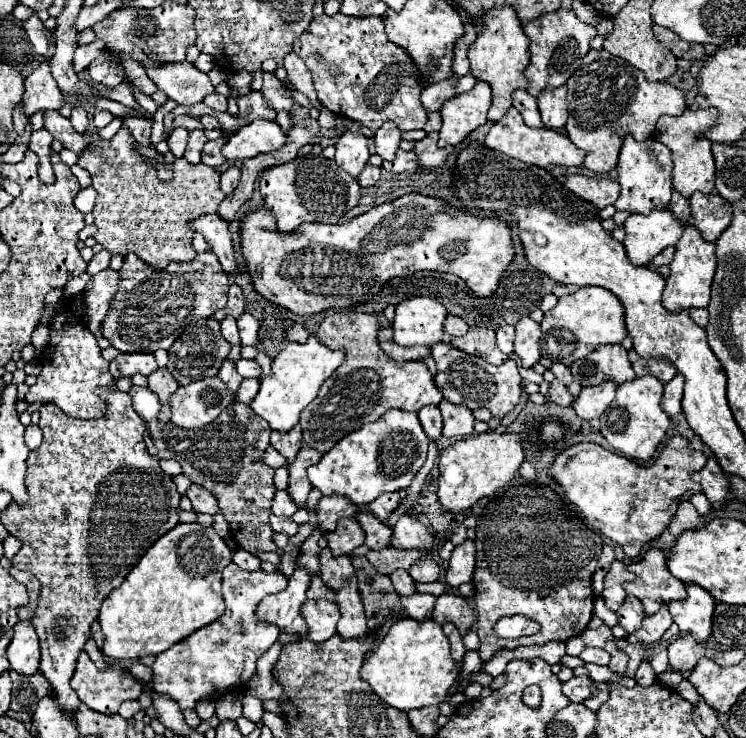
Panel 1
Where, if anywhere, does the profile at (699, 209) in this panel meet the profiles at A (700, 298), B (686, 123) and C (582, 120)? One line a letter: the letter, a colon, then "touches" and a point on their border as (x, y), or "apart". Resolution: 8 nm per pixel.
A: touches (700, 234)
B: touches (700, 192)
C: apart

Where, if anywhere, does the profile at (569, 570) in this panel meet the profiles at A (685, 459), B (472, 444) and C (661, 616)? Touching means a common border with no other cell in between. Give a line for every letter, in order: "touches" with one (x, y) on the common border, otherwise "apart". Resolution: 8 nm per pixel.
A: touches (581, 517)
B: touches (499, 491)
C: apart

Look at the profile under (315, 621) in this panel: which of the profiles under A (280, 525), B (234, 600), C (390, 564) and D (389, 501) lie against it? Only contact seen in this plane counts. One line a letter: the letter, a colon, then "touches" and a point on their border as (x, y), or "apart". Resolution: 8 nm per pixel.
A: apart
B: apart
C: apart
D: apart

